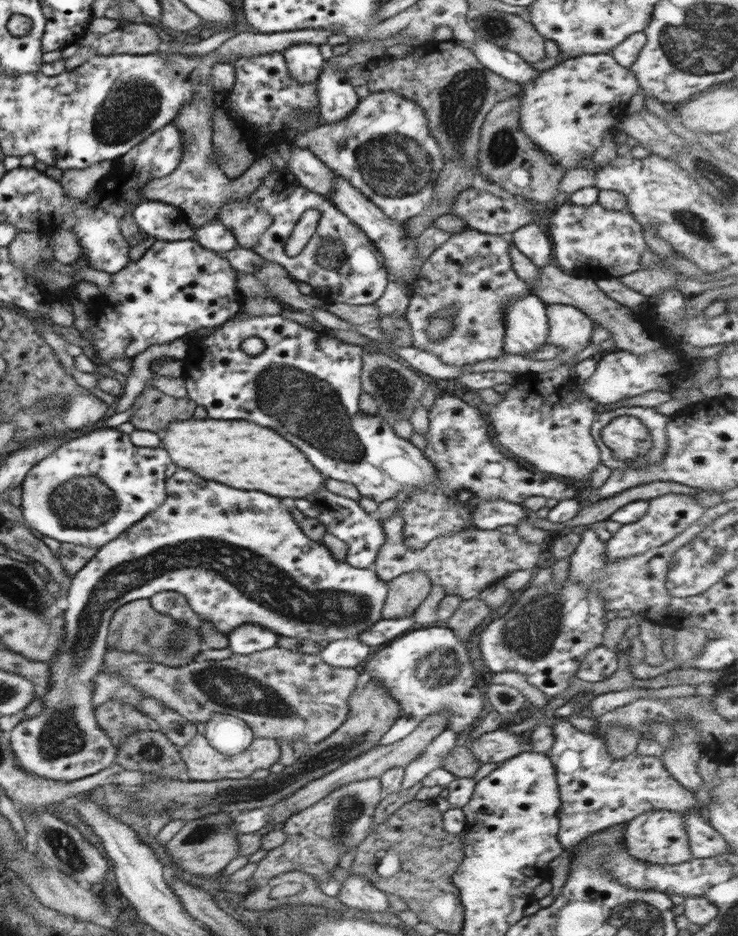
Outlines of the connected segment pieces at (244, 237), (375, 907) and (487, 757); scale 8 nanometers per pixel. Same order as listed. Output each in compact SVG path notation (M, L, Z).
M250 196L242 199L230 197L222 211L212 222L220 222L230 232L234 232L238 247L251 249L255 247L264 232L273 224L273 216L265 210L258 209L258 205L250 203Z
M350 873L342 882L338 900L345 906L362 912L382 912L390 909L388 893L380 890L361 874Z
M505 726L488 733L484 733L475 741L467 744L476 760L480 762L501 762L532 750L531 737L526 734L508 733Z

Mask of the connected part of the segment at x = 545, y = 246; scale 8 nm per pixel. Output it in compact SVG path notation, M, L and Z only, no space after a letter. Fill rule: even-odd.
M532 223L522 226L512 233L512 237L516 248L524 256L530 258L537 267L544 266L550 262L553 244L538 224Z

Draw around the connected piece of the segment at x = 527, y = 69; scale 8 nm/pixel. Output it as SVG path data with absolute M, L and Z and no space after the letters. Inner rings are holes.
M477 33L472 52L485 67L508 80L512 80L512 82L524 84L539 77L539 71L534 69L519 54L504 50L493 42L484 40L479 36L479 33Z

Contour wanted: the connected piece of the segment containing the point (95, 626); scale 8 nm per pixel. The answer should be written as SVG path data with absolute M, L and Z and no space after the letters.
M177 467L177 471L168 477L165 482L167 492L166 500L142 520L133 524L128 530L125 530L120 536L111 540L108 544L98 548L97 553L86 563L73 577L67 594L68 609L65 610L65 629L64 642L56 655L56 659L49 664L51 684L47 688L47 692L43 698L44 711L42 714L29 718L24 722L18 723L13 730L8 732L11 750L15 754L17 766L29 774L35 774L36 777L42 779L50 779L50 781L75 782L80 779L96 774L100 770L110 766L116 760L117 747L112 743L109 736L99 727L95 717L95 709L93 707L94 678L100 675L100 667L103 665L104 656L107 652L107 642L109 636L109 624L113 614L124 604L133 600L149 599L151 596L158 594L164 590L179 592L186 597L190 608L199 616L201 620L212 622L218 632L222 635L230 635L235 628L241 624L259 624L278 636L286 636L289 638L300 638L312 640L320 644L328 644L343 639L356 639L361 632L368 630L373 624L376 624L383 616L383 606L387 599L389 591L389 583L383 581L377 572L371 568L354 568L346 561L337 561L332 557L330 550L320 541L313 541L303 531L298 524L294 522L290 510L286 510L286 506L280 502L280 498L270 496L270 494L262 494L262 492L252 492L252 490L238 490L238 488L230 488L226 484L218 484L214 480L204 480L200 476L196 476L194 472L188 472L184 468Z

